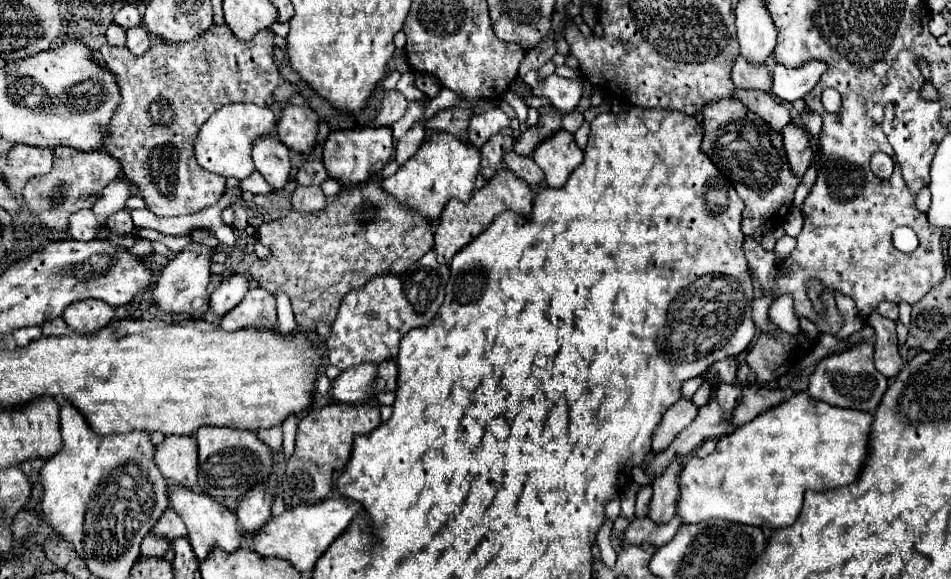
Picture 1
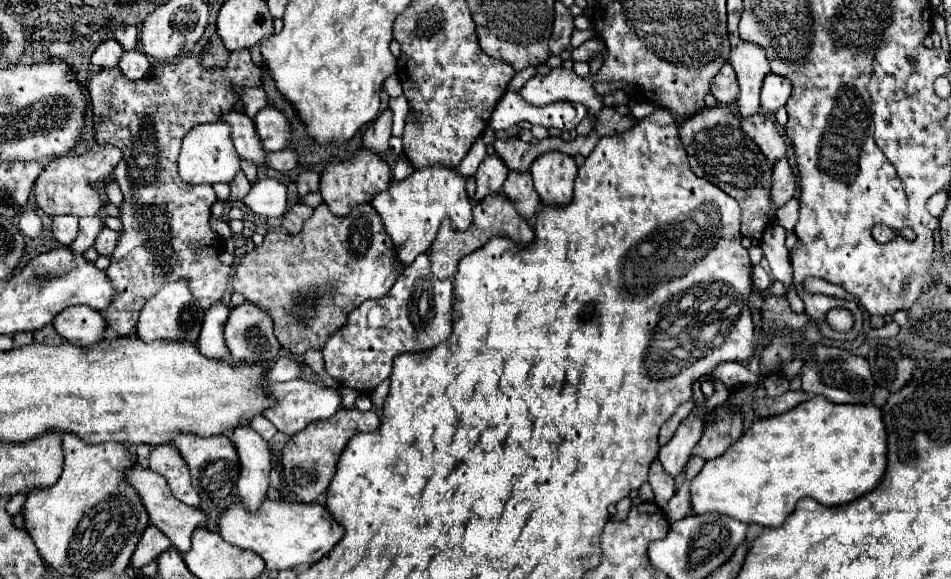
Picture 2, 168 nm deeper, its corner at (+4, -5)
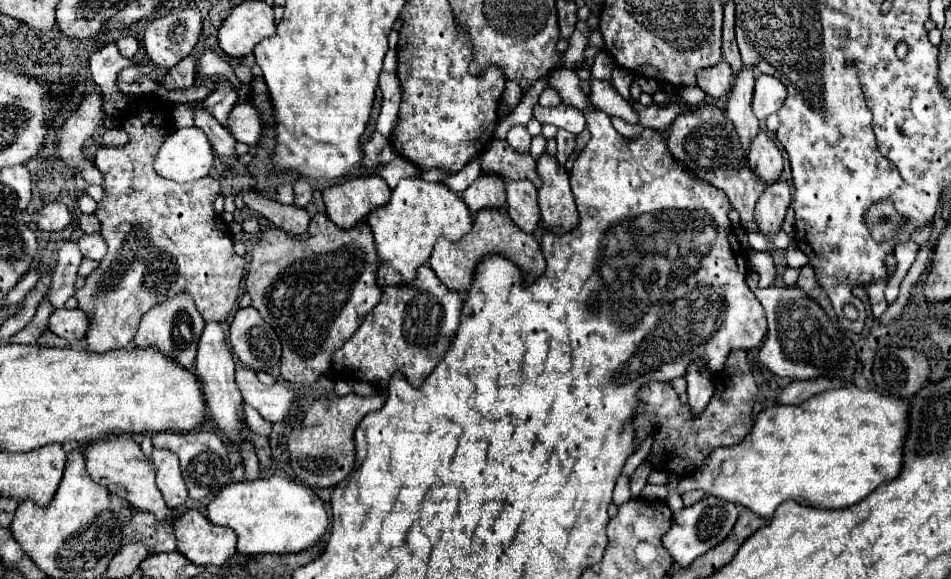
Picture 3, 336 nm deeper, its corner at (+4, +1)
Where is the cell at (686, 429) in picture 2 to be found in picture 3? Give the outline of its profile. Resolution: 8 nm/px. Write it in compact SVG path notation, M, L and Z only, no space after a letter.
M690 364L688 374L686 374L686 382L688 382L688 406L690 412L694 416L700 416L702 410L706 408L706 404L710 402L712 394L714 394L714 384L712 378L708 374L706 368L702 368L702 364Z

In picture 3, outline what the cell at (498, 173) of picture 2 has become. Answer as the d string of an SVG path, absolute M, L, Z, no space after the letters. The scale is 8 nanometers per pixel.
M480 174L472 186L462 194L464 202L468 202L472 216L482 210L484 206L504 208L506 206L506 192L504 192L504 178L496 174Z

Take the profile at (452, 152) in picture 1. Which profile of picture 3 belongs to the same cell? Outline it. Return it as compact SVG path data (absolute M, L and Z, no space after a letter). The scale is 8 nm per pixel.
M404 178L392 190L390 202L374 208L368 214L372 226L376 250L380 254L380 286L408 284L416 276L420 264L430 258L434 242L440 236L456 242L468 234L472 226L472 214L460 194L444 186L442 182L424 182L420 178Z

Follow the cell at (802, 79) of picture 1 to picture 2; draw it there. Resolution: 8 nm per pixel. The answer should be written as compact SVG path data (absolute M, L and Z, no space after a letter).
M768 74L762 82L762 96L760 96L762 110L774 114L778 108L786 104L786 100L790 98L790 92L792 92L792 84L786 78L778 74Z

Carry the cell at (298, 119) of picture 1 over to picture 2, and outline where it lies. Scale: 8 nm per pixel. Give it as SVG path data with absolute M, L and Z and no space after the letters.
M272 106L262 108L254 116L254 124L256 124L256 134L260 136L260 144L266 152L280 152L288 146L290 124L280 110Z

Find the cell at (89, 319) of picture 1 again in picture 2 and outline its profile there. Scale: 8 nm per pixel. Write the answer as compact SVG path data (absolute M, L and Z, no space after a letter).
M72 306L64 312L60 312L52 326L56 332L76 346L90 346L104 338L104 318L98 310L92 310L88 306Z

